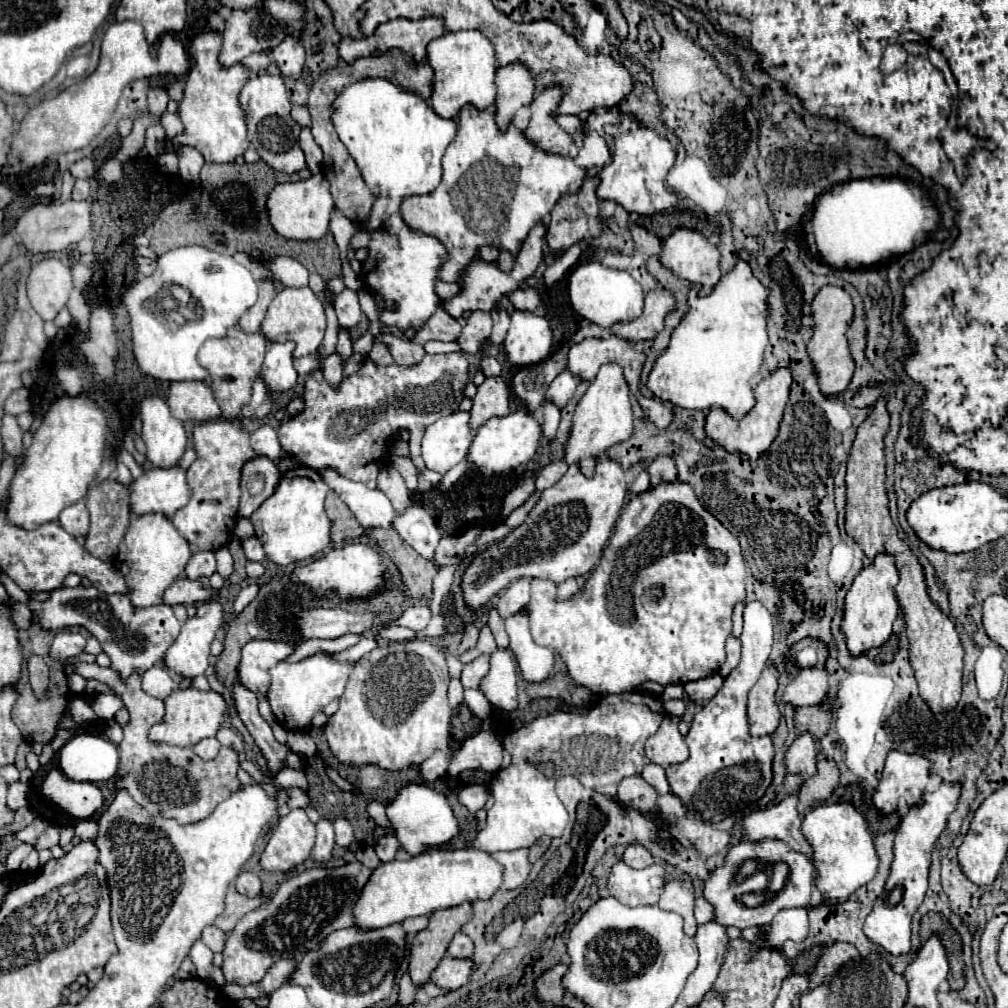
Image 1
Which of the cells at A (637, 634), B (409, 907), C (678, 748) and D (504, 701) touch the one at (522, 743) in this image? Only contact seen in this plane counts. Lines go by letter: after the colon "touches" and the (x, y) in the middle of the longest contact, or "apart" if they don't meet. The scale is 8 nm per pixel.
A: touches (617, 693)
B: touches (483, 850)
C: touches (649, 737)
D: apart

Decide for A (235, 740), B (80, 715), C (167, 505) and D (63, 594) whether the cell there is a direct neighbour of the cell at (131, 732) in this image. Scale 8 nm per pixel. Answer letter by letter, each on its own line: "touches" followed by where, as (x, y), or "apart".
A: touches (231, 748)
B: apart
C: apart
D: touches (121, 675)

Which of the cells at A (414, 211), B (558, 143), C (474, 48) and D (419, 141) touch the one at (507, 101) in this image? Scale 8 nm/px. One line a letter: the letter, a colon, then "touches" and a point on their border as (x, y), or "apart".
A: touches (497, 120)
B: touches (534, 97)
C: touches (496, 86)
D: apart

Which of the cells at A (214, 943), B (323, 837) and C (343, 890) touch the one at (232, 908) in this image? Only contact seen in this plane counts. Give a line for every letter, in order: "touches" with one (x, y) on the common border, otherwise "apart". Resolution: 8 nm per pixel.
A: touches (220, 929)
B: apart
C: touches (246, 914)

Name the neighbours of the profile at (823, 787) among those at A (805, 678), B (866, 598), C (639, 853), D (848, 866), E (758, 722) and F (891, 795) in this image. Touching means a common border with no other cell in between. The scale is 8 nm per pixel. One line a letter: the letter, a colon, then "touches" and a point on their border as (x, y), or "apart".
A: apart
B: apart
C: apart
D: touches (813, 806)
E: apart
F: apart

